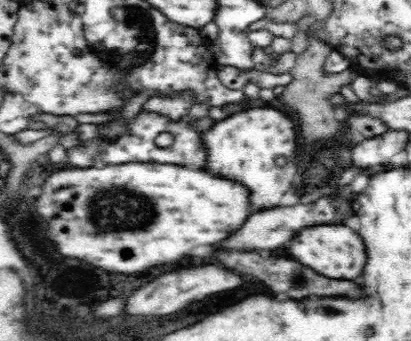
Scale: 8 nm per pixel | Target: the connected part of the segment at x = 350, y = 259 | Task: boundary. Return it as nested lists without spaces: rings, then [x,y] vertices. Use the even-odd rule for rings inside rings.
[[[326,224],[326,227],[314,227],[314,229],[304,229],[292,243],[290,243],[290,255],[312,267],[316,273],[336,279],[338,281],[354,281],[360,277],[366,256],[365,244],[360,238],[360,234],[354,232],[348,226],[339,224]]]

